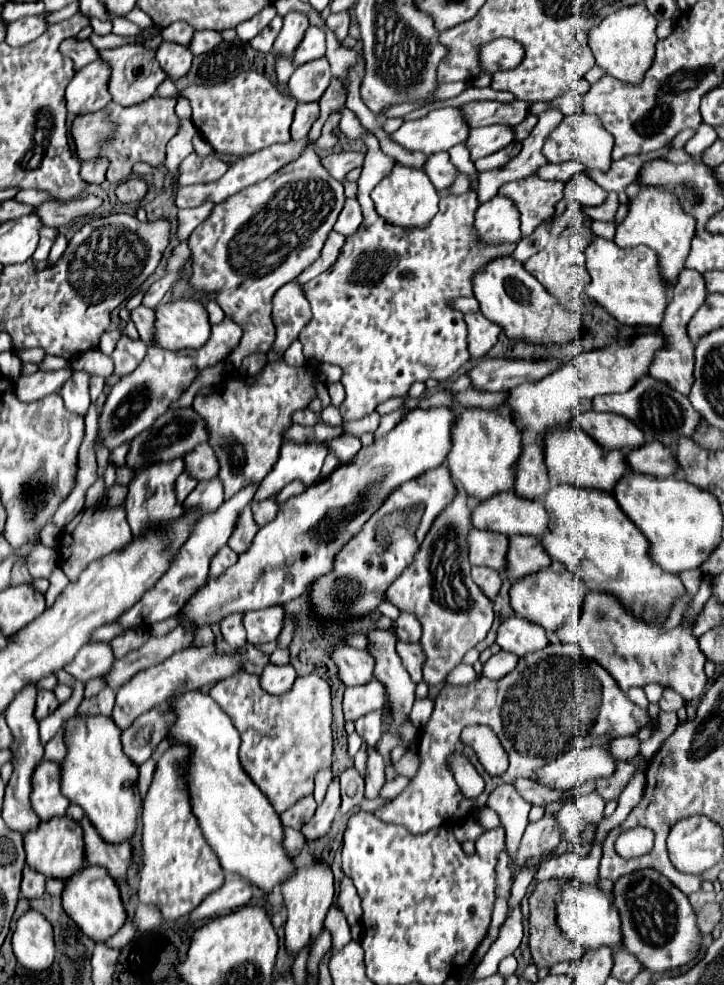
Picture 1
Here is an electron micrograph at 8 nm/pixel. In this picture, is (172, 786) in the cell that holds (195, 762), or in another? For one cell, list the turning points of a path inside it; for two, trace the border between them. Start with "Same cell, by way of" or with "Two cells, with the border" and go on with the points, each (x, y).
Two cells, with the border (185, 746), (189, 749), (189, 755), (182, 759), (182, 761), (177, 762), (177, 768), (179, 768), (181, 778), (185, 786), (187, 786), (189, 798)

